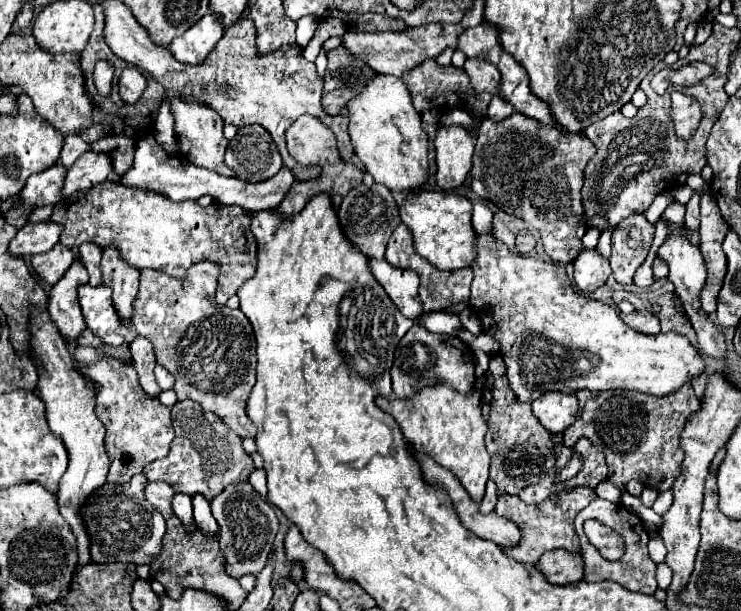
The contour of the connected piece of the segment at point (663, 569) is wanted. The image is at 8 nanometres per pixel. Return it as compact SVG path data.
M665 563L657 565L657 583L661 589L667 589L671 583L671 569Z

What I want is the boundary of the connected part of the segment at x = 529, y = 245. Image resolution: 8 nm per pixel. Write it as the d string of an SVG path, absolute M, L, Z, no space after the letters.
M529 231L519 233L519 235L517 235L517 251L519 251L521 255L527 255L527 253L533 251L533 249L535 249L535 237L533 237Z

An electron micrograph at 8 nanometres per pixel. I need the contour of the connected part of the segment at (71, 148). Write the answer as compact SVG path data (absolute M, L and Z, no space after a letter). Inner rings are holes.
M69 134L65 138L65 145L62 147L58 162L68 169L88 150L89 144L83 141L79 135Z

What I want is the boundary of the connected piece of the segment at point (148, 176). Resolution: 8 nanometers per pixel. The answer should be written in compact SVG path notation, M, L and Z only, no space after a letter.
M147 135L147 137L139 139L133 167L125 175L119 177L119 183L125 187L155 191L155 193L165 195L167 199L171 199L175 203L181 203L187 199L199 199L201 195L211 195L213 199L217 199L225 205L241 205L245 209L263 211L263 209L277 207L285 199L287 191L295 183L295 175L289 167L281 167L281 171L275 177L271 177L263 183L245 183L237 177L223 177L215 171L195 167L193 163L187 163L187 159L183 159L183 157L169 157L163 151L163 147L155 141L155 137Z

